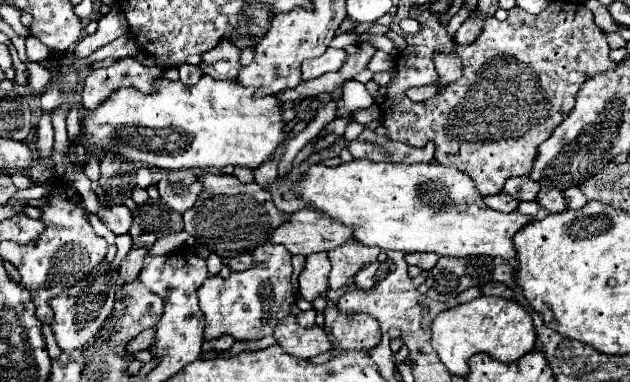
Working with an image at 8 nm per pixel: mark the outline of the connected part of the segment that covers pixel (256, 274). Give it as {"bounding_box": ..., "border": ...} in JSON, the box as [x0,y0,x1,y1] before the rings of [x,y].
{"bounding_box":[198,242,296,340],"border":[[[266,242],[262,248],[252,252],[256,258],[254,268],[246,272],[232,272],[230,278],[212,276],[200,290],[198,300],[204,312],[204,340],[216,340],[224,334],[234,336],[236,340],[256,340],[268,334],[274,334],[276,324],[290,314],[290,304],[296,302],[292,294],[292,254],[272,242]]]}

